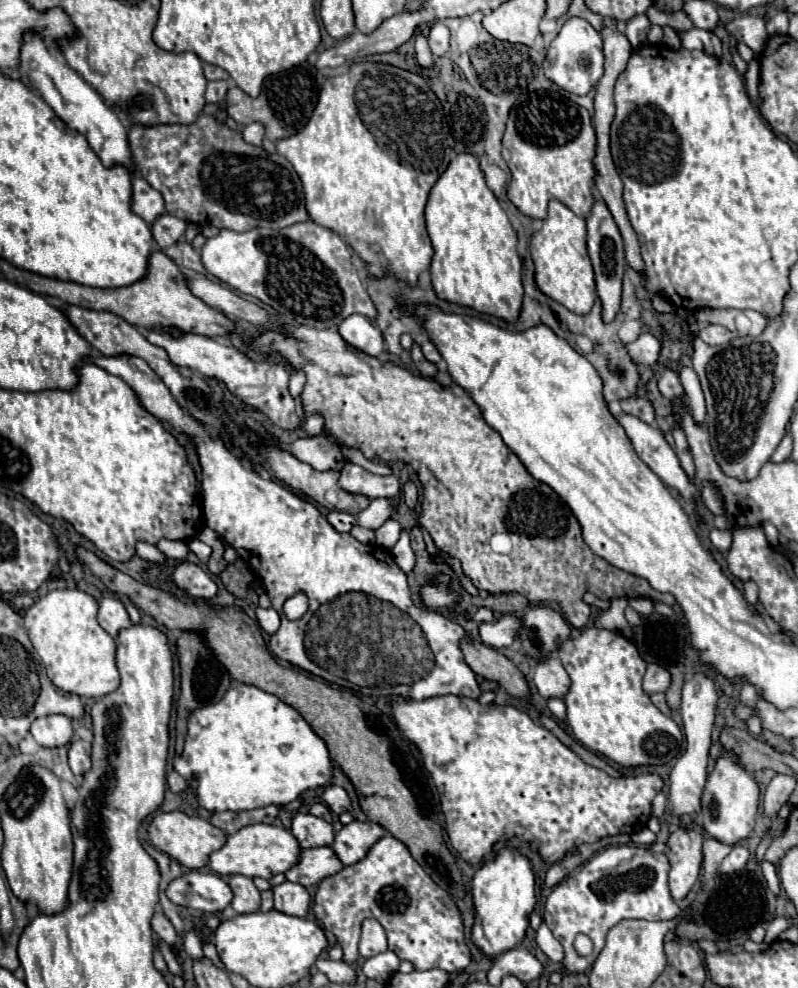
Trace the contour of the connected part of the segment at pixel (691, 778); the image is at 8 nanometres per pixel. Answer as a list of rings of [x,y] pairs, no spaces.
[[[703,673],[693,675],[689,681],[685,681],[683,687],[683,701],[681,701],[681,717],[683,717],[683,731],[687,737],[687,751],[685,755],[675,763],[671,777],[669,777],[669,809],[673,815],[683,817],[699,811],[701,805],[701,789],[705,785],[707,777],[707,763],[709,763],[709,747],[711,747],[711,731],[715,723],[715,703],[717,703],[717,691],[711,679],[707,679]]]

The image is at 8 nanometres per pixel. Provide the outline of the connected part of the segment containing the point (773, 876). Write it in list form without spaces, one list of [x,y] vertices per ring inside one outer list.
[[[768,861],[761,863],[762,874],[770,890],[778,897],[780,895],[780,881],[776,873],[776,867]]]

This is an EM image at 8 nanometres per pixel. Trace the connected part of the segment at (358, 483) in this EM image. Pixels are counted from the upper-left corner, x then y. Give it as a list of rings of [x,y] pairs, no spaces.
[[[345,463],[345,469],[341,469],[339,485],[349,493],[359,493],[369,499],[383,497],[383,499],[389,499],[395,507],[399,505],[401,485],[393,475],[381,477],[381,475],[373,475],[365,471],[363,467],[355,463]]]

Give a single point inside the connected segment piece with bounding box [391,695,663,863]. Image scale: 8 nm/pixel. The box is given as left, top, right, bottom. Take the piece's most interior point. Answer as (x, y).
(515, 778)

